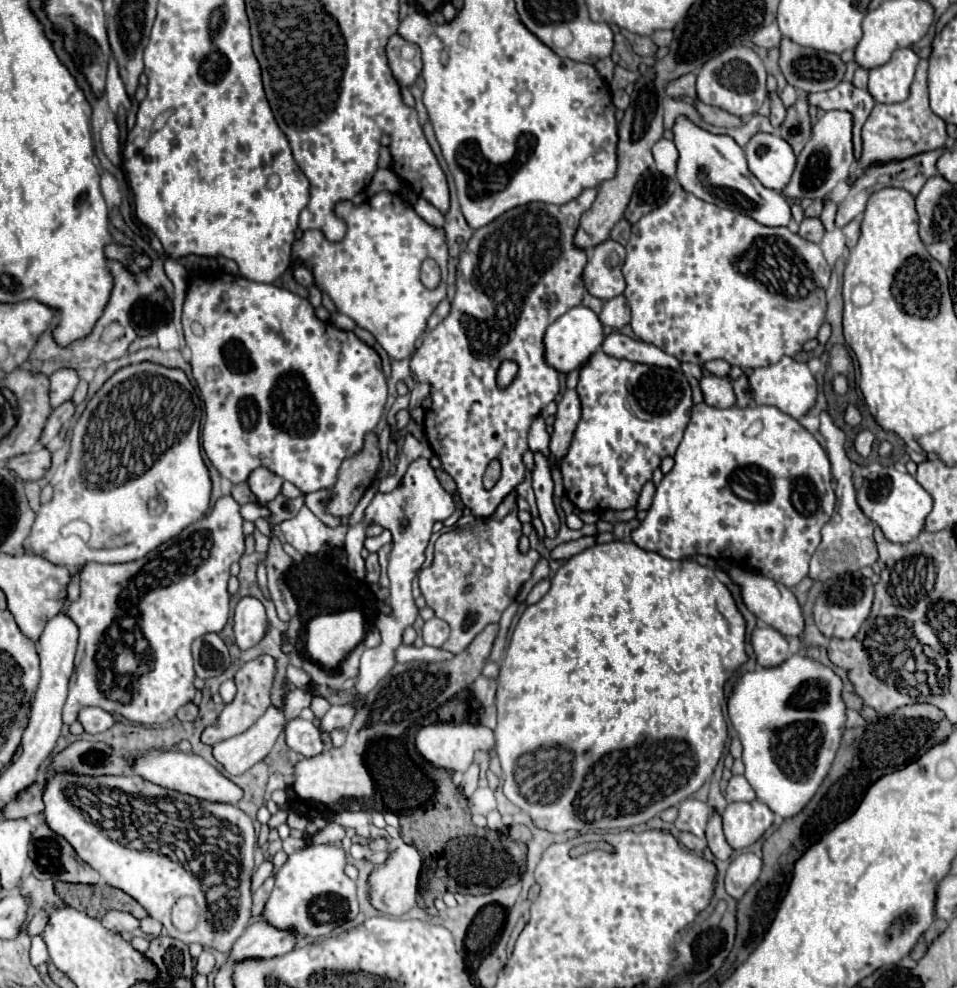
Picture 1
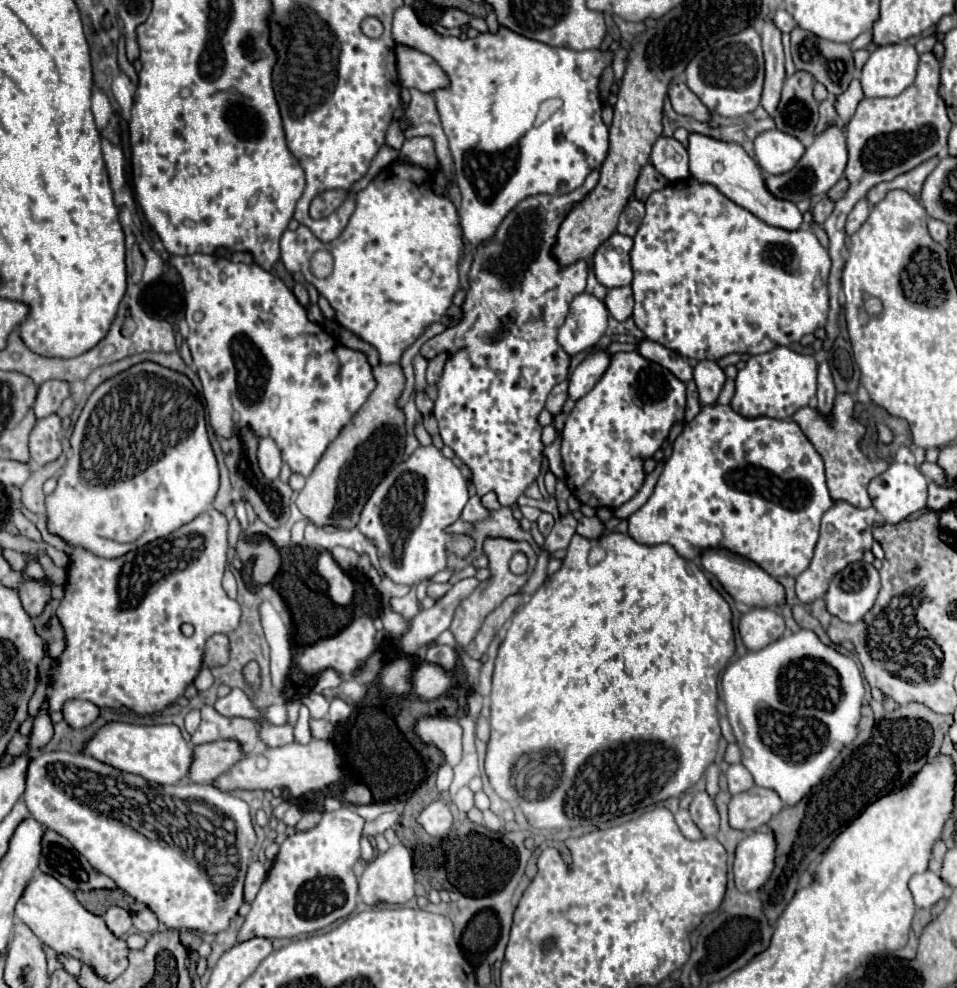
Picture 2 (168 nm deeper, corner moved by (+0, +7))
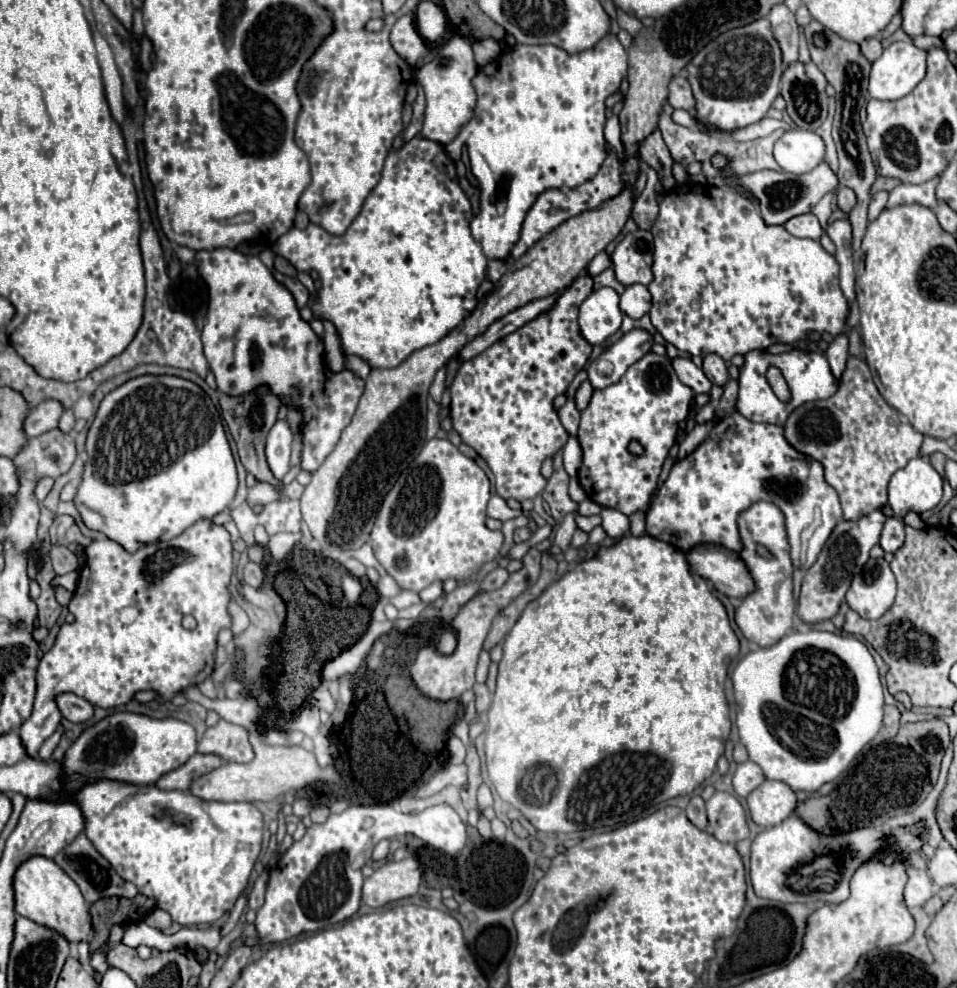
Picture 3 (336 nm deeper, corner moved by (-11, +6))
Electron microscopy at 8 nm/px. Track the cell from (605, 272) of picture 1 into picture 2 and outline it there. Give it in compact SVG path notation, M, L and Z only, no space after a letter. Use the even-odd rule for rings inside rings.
M615 232L609 240L605 240L595 252L595 276L607 288L629 286L631 284L631 244L633 238Z

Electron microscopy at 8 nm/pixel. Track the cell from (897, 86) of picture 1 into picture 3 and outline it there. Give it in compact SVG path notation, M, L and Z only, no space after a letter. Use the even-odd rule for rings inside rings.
M892 43L872 63L870 95L874 99L902 99L926 77L926 51L914 43Z

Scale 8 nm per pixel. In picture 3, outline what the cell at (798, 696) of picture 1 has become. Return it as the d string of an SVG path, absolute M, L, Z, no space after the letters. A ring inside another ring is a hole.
M792 631L786 637L782 637L782 641L778 641L772 647L762 647L756 651L750 651L744 659L740 659L740 663L734 667L732 671L732 683L734 683L734 699L736 699L736 725L738 725L738 733L740 733L740 741L744 743L744 747L748 749L750 761L758 763L766 775L766 779L776 779L786 783L790 789L794 789L794 793L798 791L806 791L806 793L814 793L818 791L824 783L836 779L854 759L856 755L864 749L864 745L868 741L874 739L874 735L878 733L880 725L882 725L882 707L884 707L884 695L882 695L882 683L880 683L880 675L876 669L876 663L870 655L870 651L866 649L866 645L862 641L858 641L856 637L850 635L834 635L834 633L826 633L826 631Z

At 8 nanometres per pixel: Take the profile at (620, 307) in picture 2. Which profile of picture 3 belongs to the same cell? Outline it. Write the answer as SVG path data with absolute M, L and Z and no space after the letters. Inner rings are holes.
M630 285L620 295L620 311L626 313L630 319L640 319L650 311L650 293L646 285Z

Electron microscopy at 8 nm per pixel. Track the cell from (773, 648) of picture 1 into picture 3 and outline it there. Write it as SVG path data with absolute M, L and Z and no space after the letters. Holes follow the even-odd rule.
M758 501L746 513L740 515L738 519L740 527L740 537L744 549L740 551L740 557L748 565L754 581L756 581L756 591L750 593L748 597L742 599L742 605L736 609L736 625L740 627L742 635L760 645L760 647L770 647L778 643L792 627L794 623L794 607L796 601L792 597L792 561L790 561L790 545L786 541L786 531L784 531L784 521L782 513L774 503ZM758 547L764 547L768 551L766 557L758 553Z

